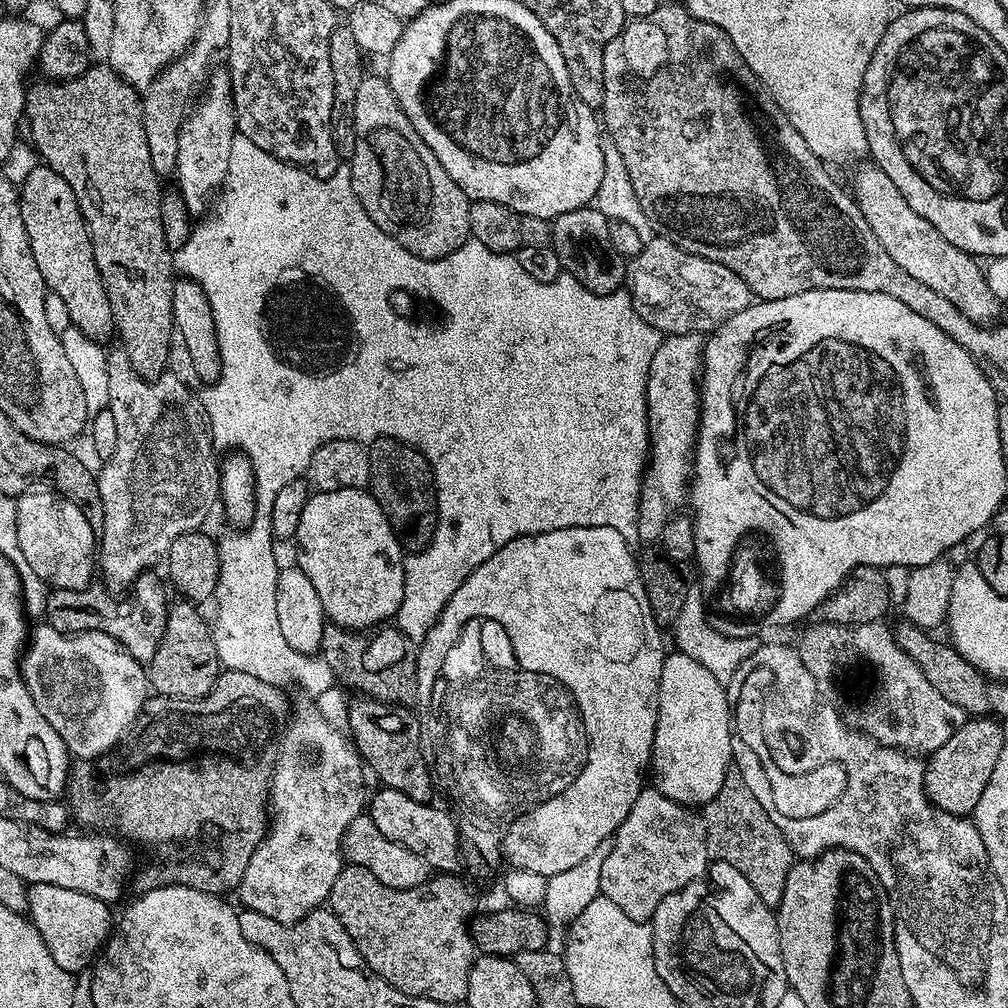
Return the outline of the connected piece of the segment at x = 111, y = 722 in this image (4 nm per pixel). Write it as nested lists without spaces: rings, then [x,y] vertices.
[[[41,623],[40,626],[31,629],[30,639],[22,653],[24,685],[30,690],[30,698],[34,698],[34,706],[38,706],[42,718],[54,726],[69,753],[81,760],[95,760],[119,745],[148,699],[150,685],[145,665],[139,664],[124,651],[114,638],[101,632],[64,635],[52,629],[48,623]]]

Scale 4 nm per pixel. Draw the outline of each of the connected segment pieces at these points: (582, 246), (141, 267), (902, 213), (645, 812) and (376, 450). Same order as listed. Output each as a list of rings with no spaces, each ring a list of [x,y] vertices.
[[[585,206],[578,210],[570,210],[566,214],[557,216],[552,221],[552,249],[558,254],[558,262],[561,269],[571,279],[577,280],[579,284],[585,286],[600,286],[596,284],[612,284],[608,286],[620,286],[616,284],[625,283],[626,280],[626,260],[622,254],[614,250],[613,243],[610,242],[609,219],[604,213],[598,211],[594,206]]]
[[[100,62],[90,66],[81,74],[69,80],[57,80],[55,82],[43,82],[27,89],[27,100],[25,102],[24,115],[26,117],[26,130],[32,135],[30,144],[38,153],[39,159],[47,167],[52,168],[62,178],[66,178],[66,186],[74,190],[74,198],[80,207],[82,218],[88,227],[88,233],[92,239],[94,250],[94,262],[98,266],[98,274],[102,274],[102,286],[106,286],[106,298],[110,298],[110,310],[112,311],[112,323],[115,335],[120,335],[119,347],[124,349],[126,358],[130,358],[130,366],[134,366],[141,378],[144,380],[156,380],[157,377],[165,375],[168,364],[168,351],[172,348],[174,340],[174,325],[172,319],[172,295],[174,294],[174,256],[168,252],[168,236],[164,233],[164,216],[160,213],[160,184],[161,177],[157,176],[154,166],[150,162],[150,145],[146,143],[146,130],[144,129],[144,114],[141,101],[138,99],[137,89],[131,88],[113,68],[107,63]]]
[[[868,162],[865,166],[856,184],[854,199],[866,222],[870,222],[874,238],[882,242],[882,250],[886,250],[886,254],[890,254],[890,258],[910,274],[910,278],[918,278],[922,286],[930,286],[930,290],[942,294],[946,302],[958,306],[958,310],[974,323],[988,326],[995,321],[992,319],[999,314],[1002,304],[990,290],[981,261],[946,242],[946,238],[942,238],[942,234],[938,234],[938,230],[934,230],[934,226],[930,226],[930,222],[926,222],[910,202],[906,202],[906,198],[902,198],[902,190],[898,190],[898,186],[894,186],[894,182],[890,182],[875,163]]]
[[[646,786],[634,800],[630,814],[622,822],[612,839],[610,854],[602,866],[600,890],[601,895],[621,907],[634,921],[647,923],[667,895],[676,893],[682,886],[701,879],[708,869],[708,838],[705,834],[703,817],[687,805],[678,804],[658,791],[654,786]]]
[[[385,438],[367,445],[370,458],[368,488],[382,506],[394,534],[409,553],[420,552],[436,533],[436,485],[430,462],[416,448],[401,440]]]

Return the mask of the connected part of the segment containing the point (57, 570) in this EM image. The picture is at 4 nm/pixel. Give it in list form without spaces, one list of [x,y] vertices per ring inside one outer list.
[[[33,490],[24,492],[21,496],[15,497],[16,502],[16,525],[18,526],[18,550],[22,550],[22,558],[26,558],[26,566],[30,566],[30,570],[34,574],[38,574],[38,578],[42,578],[45,584],[53,589],[65,588],[66,590],[78,590],[79,588],[87,588],[94,580],[94,561],[98,556],[98,532],[94,527],[93,521],[86,518],[86,514],[82,514],[82,510],[78,510],[78,506],[74,506],[74,502],[70,502],[65,496],[60,495],[55,490]]]

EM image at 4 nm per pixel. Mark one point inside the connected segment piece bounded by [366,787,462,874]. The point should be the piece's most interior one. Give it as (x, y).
(432, 834)

